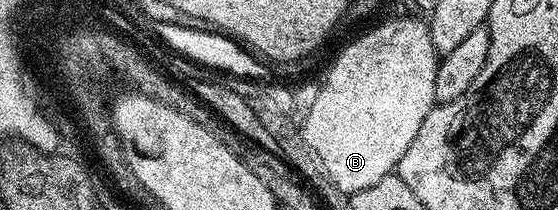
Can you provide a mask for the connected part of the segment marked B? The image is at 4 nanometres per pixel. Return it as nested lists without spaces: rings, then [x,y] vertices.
[[[393,16],[393,21],[388,21],[385,25],[376,25],[369,33],[364,33],[361,37],[356,37],[336,58],[332,61],[332,66],[328,69],[324,81],[319,82],[320,90],[316,100],[316,108],[313,109],[312,117],[309,117],[309,140],[312,142],[316,160],[324,168],[324,174],[333,184],[337,185],[344,193],[354,194],[358,191],[366,191],[366,187],[374,187],[374,183],[381,181],[383,177],[389,176],[399,166],[402,155],[406,155],[406,147],[414,143],[414,135],[418,135],[418,127],[422,127],[422,119],[437,104],[434,95],[434,79],[436,78],[436,67],[438,64],[438,54],[434,43],[430,39],[430,31],[423,20],[415,21],[415,16]]]

